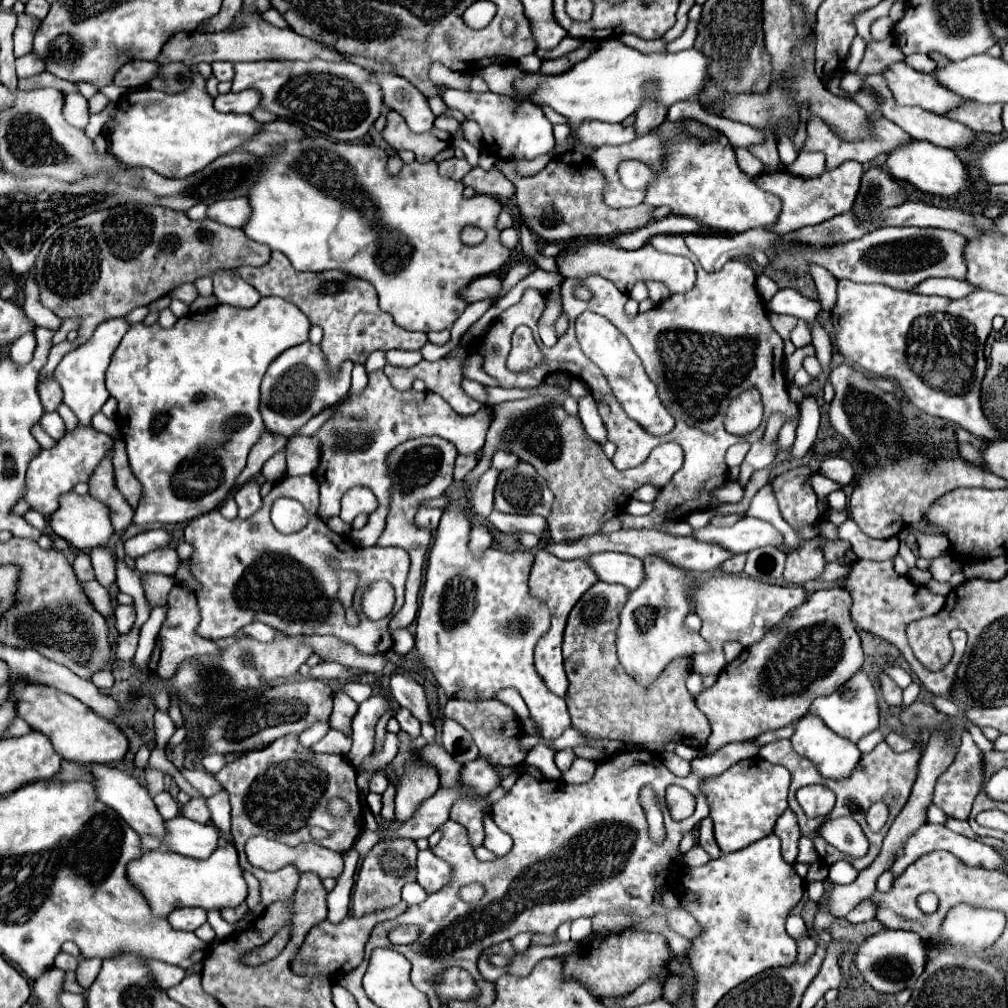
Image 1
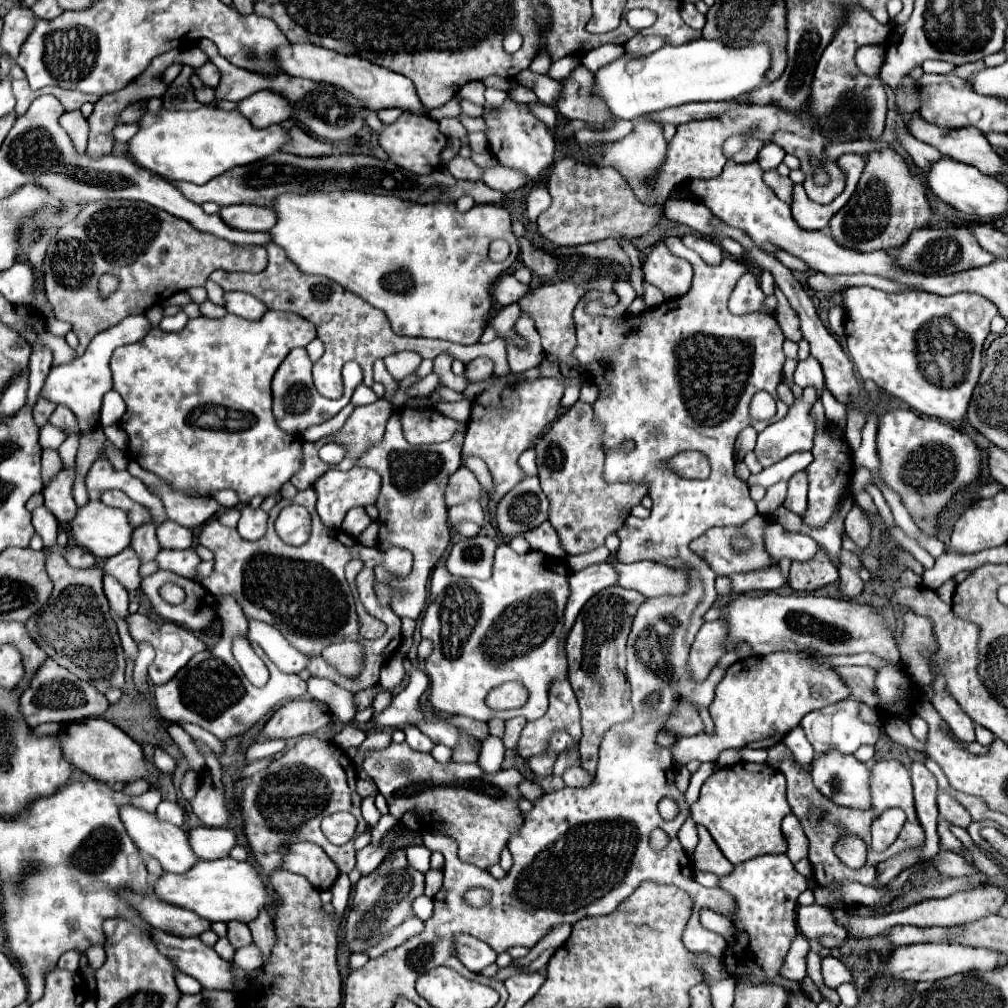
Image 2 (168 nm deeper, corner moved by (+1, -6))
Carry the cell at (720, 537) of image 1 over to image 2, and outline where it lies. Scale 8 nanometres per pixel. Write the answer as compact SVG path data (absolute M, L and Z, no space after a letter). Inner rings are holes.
M769 523L765 527L765 547L775 555L775 559L795 559L795 561L809 561L819 551L819 543L803 533L785 531L779 523Z

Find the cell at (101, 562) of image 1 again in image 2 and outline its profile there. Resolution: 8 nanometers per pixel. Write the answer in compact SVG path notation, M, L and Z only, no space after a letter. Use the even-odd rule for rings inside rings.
M107 575L103 579L103 589L105 589L105 595L109 599L111 611L121 621L127 621L127 617L129 617L129 595L127 595L127 591L113 577L107 577Z

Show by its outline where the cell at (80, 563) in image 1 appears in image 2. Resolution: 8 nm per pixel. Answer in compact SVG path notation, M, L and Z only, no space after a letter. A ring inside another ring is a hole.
M69 545L69 547L65 549L63 557L67 559L69 565L81 567L81 569L87 569L87 567L95 565L95 561L97 561L87 549L83 549L83 547L79 547L79 545Z

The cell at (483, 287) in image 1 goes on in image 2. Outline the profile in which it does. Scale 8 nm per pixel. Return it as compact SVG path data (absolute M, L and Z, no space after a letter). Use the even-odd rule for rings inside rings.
M505 275L493 285L493 293L491 295L495 297L497 303L511 305L511 303L519 303L527 293L529 293L529 285L519 283L513 275Z

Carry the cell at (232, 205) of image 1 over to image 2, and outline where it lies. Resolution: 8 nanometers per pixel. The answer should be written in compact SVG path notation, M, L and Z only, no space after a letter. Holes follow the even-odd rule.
M229 205L221 209L223 221L241 231L269 231L277 223L277 213L271 207Z

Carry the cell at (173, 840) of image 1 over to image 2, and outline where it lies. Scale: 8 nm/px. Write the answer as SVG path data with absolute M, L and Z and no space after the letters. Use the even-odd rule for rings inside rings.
M215 827L191 829L189 841L191 841L191 847L199 859L229 857L231 849L237 845L237 837L231 829L215 829Z

